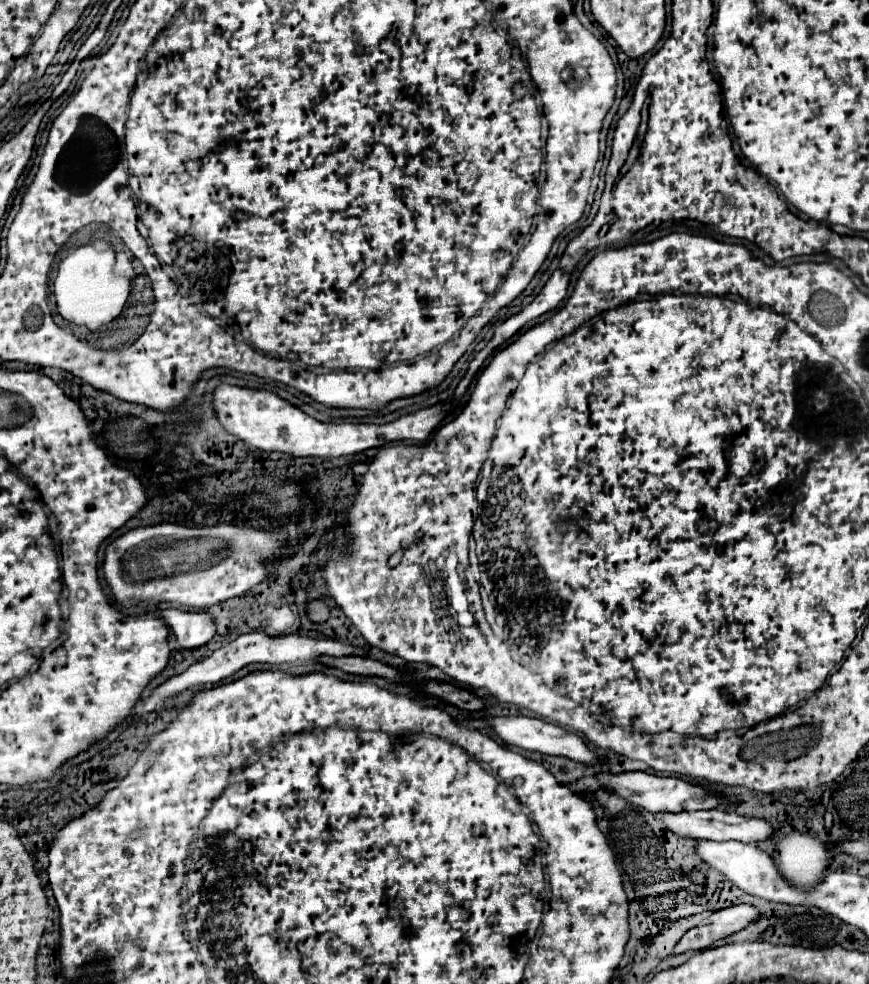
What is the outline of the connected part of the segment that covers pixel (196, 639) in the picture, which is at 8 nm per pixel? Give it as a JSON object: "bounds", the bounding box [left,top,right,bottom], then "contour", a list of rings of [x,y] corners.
{"bounds":[162,610,216,650],"contour":[[[162,610],[162,620],[168,624],[178,644],[186,650],[194,650],[212,640],[216,628],[210,614],[184,612],[184,610]]]}

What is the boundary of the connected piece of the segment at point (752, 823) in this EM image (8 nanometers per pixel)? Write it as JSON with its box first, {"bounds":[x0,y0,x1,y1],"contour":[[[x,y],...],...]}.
{"bounds":[658,810,772,844],"contour":[[[694,810],[694,812],[660,812],[658,818],[664,822],[664,826],[670,832],[676,832],[676,836],[682,838],[696,838],[696,840],[740,840],[746,844],[756,844],[760,840],[766,840],[772,834],[772,826],[760,818],[744,818],[738,814],[730,814],[724,810]]]}

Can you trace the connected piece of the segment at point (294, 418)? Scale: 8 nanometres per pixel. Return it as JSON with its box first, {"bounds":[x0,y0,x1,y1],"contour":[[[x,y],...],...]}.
{"bounds":[212,384,446,456],"contour":[[[220,384],[214,390],[212,406],[216,412],[218,422],[224,426],[226,432],[240,438],[248,448],[266,450],[266,452],[284,452],[290,456],[344,456],[354,454],[366,448],[380,446],[382,442],[392,440],[412,440],[422,442],[428,434],[442,422],[446,410],[420,410],[414,414],[400,416],[390,424],[368,424],[368,426],[354,426],[354,424],[334,424],[334,422],[318,422],[288,400],[280,398],[270,390],[252,390],[252,388],[238,388],[230,384]]]}

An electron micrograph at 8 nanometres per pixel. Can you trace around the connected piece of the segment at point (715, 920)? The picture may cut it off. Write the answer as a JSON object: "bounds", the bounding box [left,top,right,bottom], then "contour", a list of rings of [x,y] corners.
{"bounds":[674,904,760,956],"contour":[[[748,904],[716,910],[700,926],[690,928],[680,938],[680,942],[674,946],[674,956],[684,954],[684,952],[706,950],[712,942],[722,940],[722,938],[746,928],[758,916],[760,916],[760,912],[754,906],[748,906]]]}

